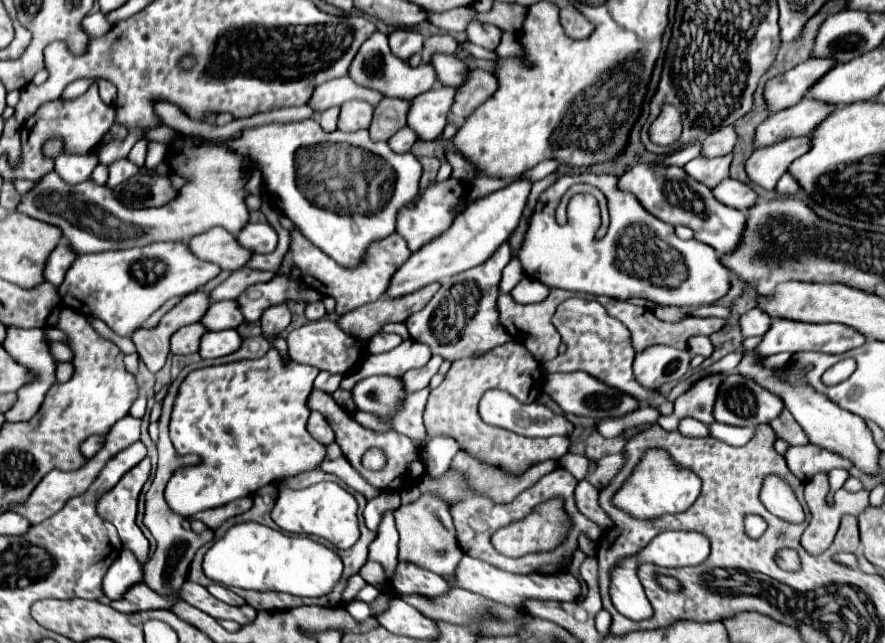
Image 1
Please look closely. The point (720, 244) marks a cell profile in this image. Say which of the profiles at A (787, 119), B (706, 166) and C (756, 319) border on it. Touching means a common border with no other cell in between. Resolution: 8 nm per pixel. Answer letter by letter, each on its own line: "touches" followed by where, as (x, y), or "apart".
A: apart
B: touches (695, 179)
C: apart

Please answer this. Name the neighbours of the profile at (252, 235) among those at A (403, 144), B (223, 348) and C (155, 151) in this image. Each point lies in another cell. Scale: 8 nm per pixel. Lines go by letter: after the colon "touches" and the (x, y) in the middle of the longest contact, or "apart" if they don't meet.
A: apart
B: apart
C: apart

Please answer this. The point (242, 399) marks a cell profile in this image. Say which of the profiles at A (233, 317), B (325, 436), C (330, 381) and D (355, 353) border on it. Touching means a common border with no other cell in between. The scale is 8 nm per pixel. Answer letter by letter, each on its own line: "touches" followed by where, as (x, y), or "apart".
A: apart
B: touches (310, 433)
C: touches (314, 379)
D: touches (305, 364)

